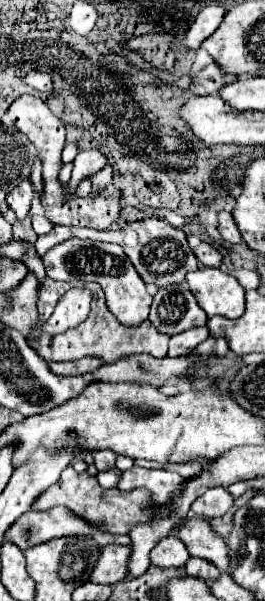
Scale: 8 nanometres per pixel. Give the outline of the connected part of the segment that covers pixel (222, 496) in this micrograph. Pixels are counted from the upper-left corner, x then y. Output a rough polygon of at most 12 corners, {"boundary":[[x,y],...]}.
{"boundary":[[221,487],[205,491],[191,511],[213,519],[223,517],[233,497]]}

